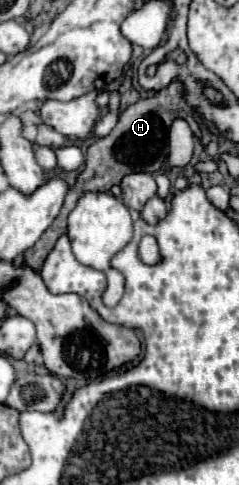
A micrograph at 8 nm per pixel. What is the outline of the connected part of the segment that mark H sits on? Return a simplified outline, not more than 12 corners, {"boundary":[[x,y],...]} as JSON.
{"boundary":[[175,82],[121,112],[87,148],[59,216],[25,250],[41,270],[85,192],[109,192],[131,172],[159,172],[169,126],[197,116]]}

